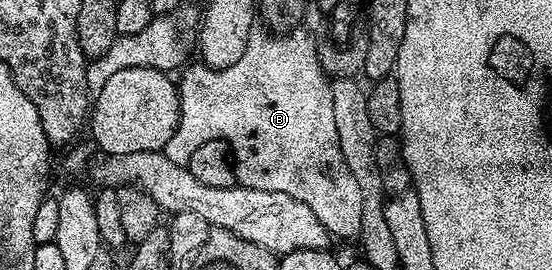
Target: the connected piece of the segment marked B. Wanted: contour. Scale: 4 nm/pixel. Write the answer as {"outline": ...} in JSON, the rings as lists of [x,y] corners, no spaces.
{"outline":[[[253,28],[249,32],[248,37],[243,39],[240,58],[231,62],[226,68],[212,70],[199,60],[193,61],[193,66],[188,64],[183,67],[182,73],[179,75],[181,78],[178,78],[180,92],[178,128],[174,128],[174,136],[170,136],[170,140],[166,140],[162,152],[167,158],[174,160],[174,164],[187,166],[190,156],[194,156],[194,151],[201,144],[206,144],[206,140],[228,142],[233,152],[237,155],[244,154],[244,162],[242,158],[242,184],[246,188],[258,188],[266,192],[286,192],[286,196],[294,196],[294,200],[302,200],[302,204],[306,204],[306,208],[310,208],[310,212],[314,212],[314,216],[318,216],[318,220],[322,220],[329,235],[336,237],[337,234],[340,238],[355,239],[360,233],[360,225],[362,224],[362,188],[354,181],[354,176],[350,176],[350,168],[346,168],[346,160],[342,160],[342,148],[338,148],[338,128],[334,128],[334,96],[330,96],[332,84],[318,60],[317,39],[312,38],[311,32],[304,30],[305,28],[295,28],[289,30],[288,33],[275,33],[264,28],[261,29]]]}

